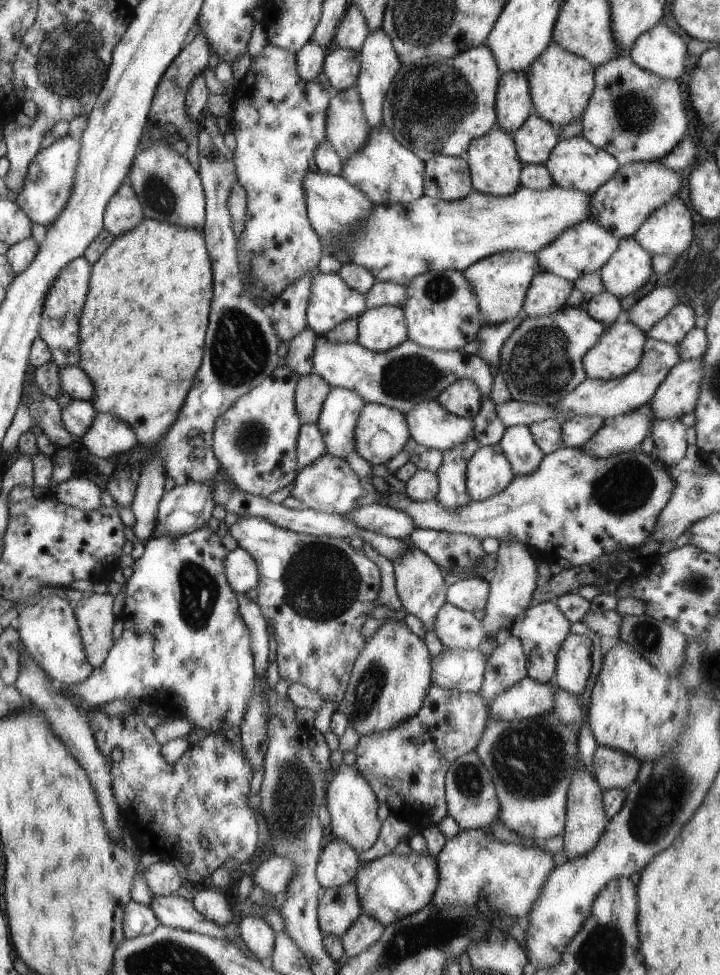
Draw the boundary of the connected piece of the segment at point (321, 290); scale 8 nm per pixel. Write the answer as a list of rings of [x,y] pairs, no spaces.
[[[316,272],[309,290],[306,326],[321,336],[339,322],[361,315],[365,298],[365,294],[349,288],[336,273]]]

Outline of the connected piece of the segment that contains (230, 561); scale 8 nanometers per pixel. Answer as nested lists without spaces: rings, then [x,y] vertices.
[[[240,547],[228,552],[224,572],[227,583],[236,594],[246,594],[261,581],[255,558]]]

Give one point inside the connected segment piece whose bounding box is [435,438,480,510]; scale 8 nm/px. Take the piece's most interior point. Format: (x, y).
(452, 493)

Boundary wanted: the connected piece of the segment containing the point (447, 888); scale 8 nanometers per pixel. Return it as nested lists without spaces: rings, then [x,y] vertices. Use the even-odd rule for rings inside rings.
[[[481,828],[481,830],[460,830],[456,836],[445,840],[443,849],[437,854],[437,882],[433,894],[432,903],[438,908],[443,906],[475,906],[477,898],[484,896],[490,909],[501,910],[509,916],[526,916],[531,909],[533,902],[539,896],[539,890],[543,886],[545,876],[553,870],[552,854],[534,846],[525,848],[517,844],[505,844],[493,839],[490,829]]]

